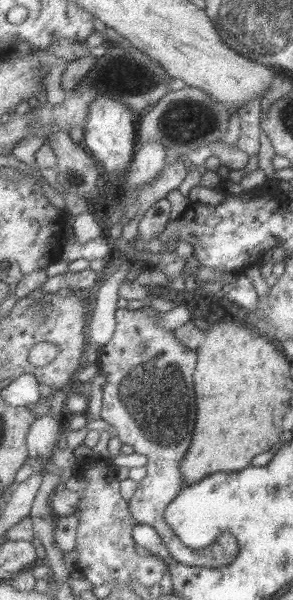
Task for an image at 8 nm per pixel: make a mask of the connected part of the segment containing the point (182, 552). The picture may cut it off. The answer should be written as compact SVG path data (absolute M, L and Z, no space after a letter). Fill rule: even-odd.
M128 308L119 309L117 311L117 320L118 326L116 332L114 332L114 338L102 348L102 354L100 356L100 366L99 370L105 375L106 384L103 386L102 393L102 402L103 406L101 408L101 419L110 424L116 431L119 440L124 443L131 445L134 448L134 451L140 454L145 455L148 458L148 463L146 464L147 472L146 476L139 481L139 487L134 495L134 498L129 500L131 506L132 516L136 517L136 520L141 524L148 524L153 526L157 530L158 534L162 538L163 543L166 545L167 550L174 559L178 560L182 564L185 564L189 567L206 567L206 568L220 568L221 566L226 566L227 564L232 564L240 555L240 543L235 534L225 532L216 539L212 545L205 546L206 548L192 548L188 546L177 534L176 531L172 528L172 525L167 521L165 517L165 512L167 508L172 504L172 501L175 500L185 487L185 478L183 475L183 460L186 458L188 451L191 449L193 438L195 436L196 426L196 414L198 414L198 404L197 404L197 394L195 389L195 372L196 367L199 361L198 352L191 350L186 347L182 341L178 340L175 332L166 331L158 323L158 318L160 318L160 313L156 310L150 309L139 309L139 310L128 310Z

